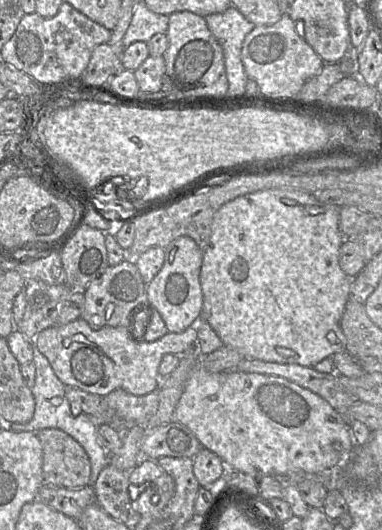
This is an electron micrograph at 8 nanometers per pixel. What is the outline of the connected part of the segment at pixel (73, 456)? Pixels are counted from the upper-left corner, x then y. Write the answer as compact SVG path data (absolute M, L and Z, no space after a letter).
M54 428L34 433L43 451L43 483L71 490L80 490L90 485L90 459L75 439Z

